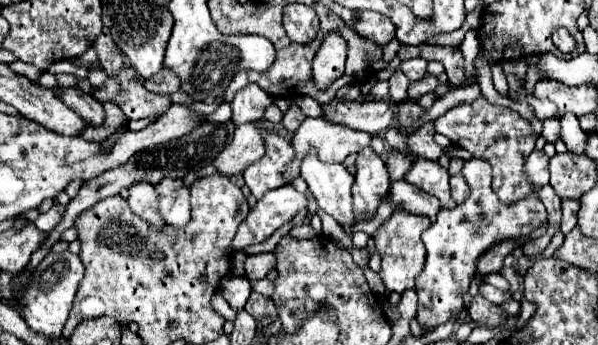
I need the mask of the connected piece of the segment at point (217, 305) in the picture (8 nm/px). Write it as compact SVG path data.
M215 293L213 295L213 309L217 311L217 313L221 313L225 319L229 319L229 321L233 321L235 319L235 315L237 315L237 311L233 311L231 307L229 307L229 303L221 297L221 293Z

